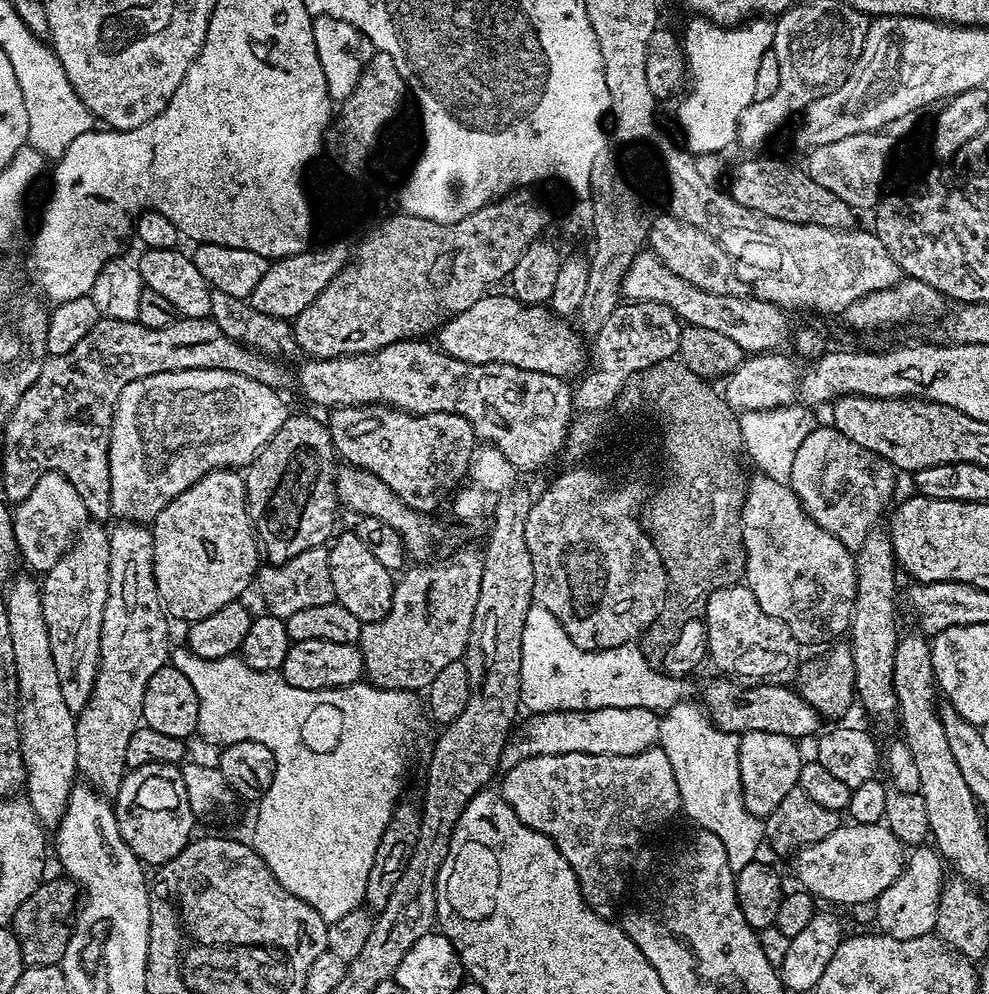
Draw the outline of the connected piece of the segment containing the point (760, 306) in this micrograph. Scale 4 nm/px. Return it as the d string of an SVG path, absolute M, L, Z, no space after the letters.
M641 250L632 257L628 269L624 271L624 279L620 281L619 291L625 301L649 300L662 302L670 306L684 324L706 326L706 330L718 330L718 334L726 334L726 338L738 342L738 346L746 354L768 354L780 344L780 340L789 339L789 313L774 302L759 300L757 296L745 294L714 294L678 278L674 270L669 270L650 250Z

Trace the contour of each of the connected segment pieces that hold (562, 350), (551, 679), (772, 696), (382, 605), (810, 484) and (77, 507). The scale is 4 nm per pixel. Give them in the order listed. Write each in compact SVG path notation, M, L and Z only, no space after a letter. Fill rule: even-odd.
M485 294L470 310L449 316L445 324L440 325L438 347L441 352L471 364L509 364L561 378L581 371L580 363L586 360L586 344L567 319L538 304L521 304L511 294L492 295Z
M533 603L530 610L526 614L526 626L522 626L522 674L520 675L520 699L525 709L529 708L529 713L539 714L541 712L585 712L586 710L606 710L607 708L648 708L651 712L663 714L668 709L681 703L685 699L684 696L688 692L688 680L678 677L669 676L655 672L653 661L644 657L644 651L640 648L639 643L633 642L623 644L622 646L614 646L613 648L601 648L599 652L588 652L585 648L579 648L577 644L566 634L566 630L562 630L562 626L558 622L558 618L554 618L554 614L550 614L550 610L546 610L546 606Z
M732 678L719 679L712 680L705 686L702 704L710 713L712 721L722 730L737 734L765 732L793 738L812 735L815 737L821 731L820 713L814 706L810 706L810 702L806 702L806 698L801 696L795 687L767 682L745 686ZM743 686L748 688L743 688Z
M348 530L339 536L340 533L328 548L335 603L346 606L346 610L350 610L350 614L354 614L354 618L358 618L361 625L386 618L396 589L393 573L389 572L386 566L382 566L382 562L378 562L378 558L374 558L370 550L366 550L362 538L358 538L355 531Z
M818 426L806 434L806 442L798 446L788 480L805 514L834 534L834 538L854 554L862 542L866 542L869 530L877 525L879 520L876 519L888 500L888 492L884 489L888 480L880 476L880 472L889 471L889 468L887 460L858 446L858 442L846 438L837 428Z
M43 472L34 482L27 498L19 501L12 512L19 557L33 568L33 573L49 572L58 558L67 554L76 533L88 519L88 511L75 486L61 472Z

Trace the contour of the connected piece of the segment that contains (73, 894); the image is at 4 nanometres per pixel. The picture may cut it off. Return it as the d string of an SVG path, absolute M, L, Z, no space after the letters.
M48 878L41 882L38 890L34 890L34 894L30 894L30 898L18 906L12 919L10 927L22 946L25 965L59 965L66 954L68 940L72 937L74 913L78 908L78 885L75 880L59 879Z

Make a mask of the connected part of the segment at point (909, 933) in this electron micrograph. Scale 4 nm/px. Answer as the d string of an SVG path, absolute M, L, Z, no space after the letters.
M920 846L907 857L900 877L876 899L875 927L890 938L905 940L929 935L935 929L936 915L940 906L940 892L946 883L946 864L932 846Z

